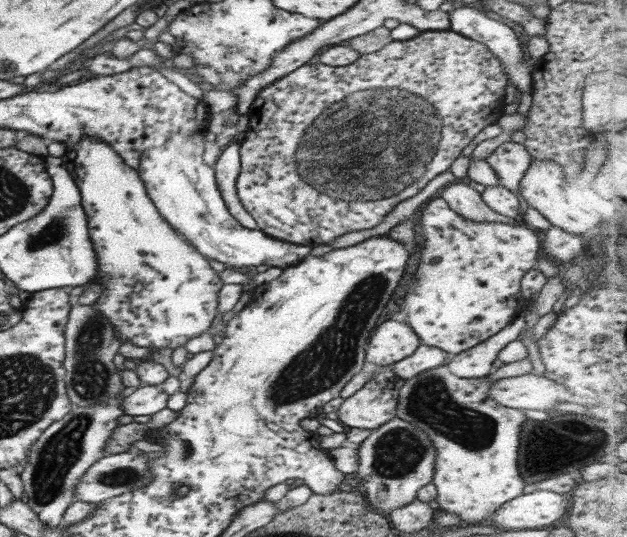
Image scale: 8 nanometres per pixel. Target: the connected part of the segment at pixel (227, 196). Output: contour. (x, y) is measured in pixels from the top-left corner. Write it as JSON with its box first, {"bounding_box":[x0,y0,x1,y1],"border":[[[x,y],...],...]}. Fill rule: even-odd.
{"bounding_box":[212,141,257,229],"border":[[[235,141],[228,144],[216,158],[212,169],[214,169],[216,185],[229,214],[242,227],[257,229],[256,222],[243,208],[243,205],[239,202],[239,197],[236,195],[235,179],[240,171],[239,144]]]}

